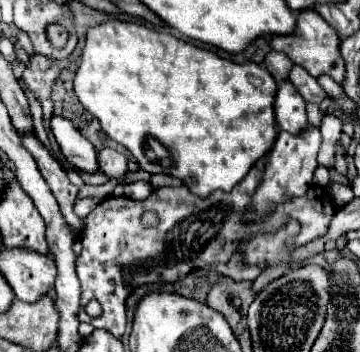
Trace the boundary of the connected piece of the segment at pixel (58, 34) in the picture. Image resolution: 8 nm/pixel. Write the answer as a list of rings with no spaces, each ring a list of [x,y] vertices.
[[[48,24],[46,26],[46,38],[54,48],[64,48],[68,42],[68,30],[60,24]]]

